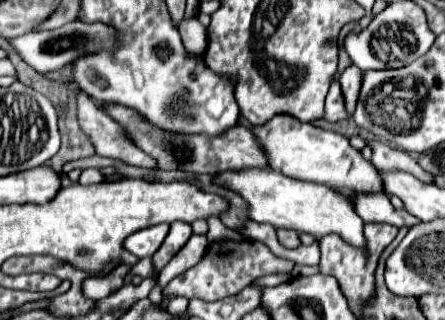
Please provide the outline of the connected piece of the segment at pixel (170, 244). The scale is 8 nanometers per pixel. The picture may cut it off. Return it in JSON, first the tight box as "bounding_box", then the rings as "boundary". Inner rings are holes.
{"bounding_box":[153,221,193,271],"boundary":[[[175,221],[171,225],[171,231],[167,235],[167,239],[163,241],[163,245],[157,249],[157,253],[153,255],[153,265],[157,271],[161,271],[161,267],[189,241],[189,237],[193,235],[191,225],[185,221]]]}

